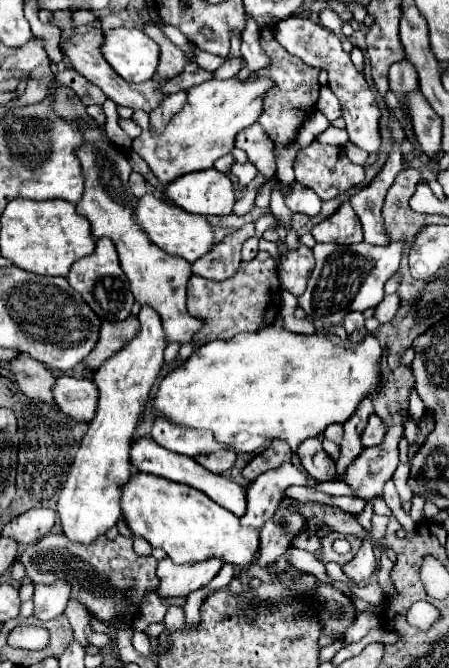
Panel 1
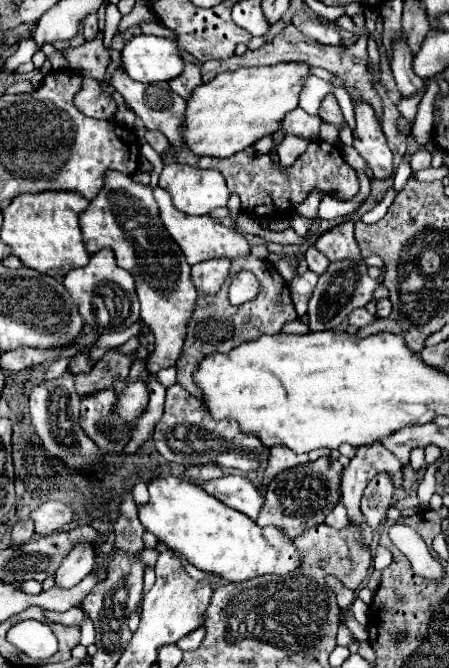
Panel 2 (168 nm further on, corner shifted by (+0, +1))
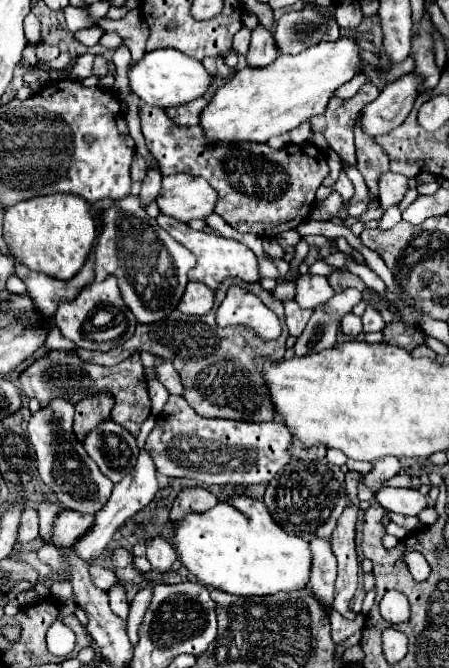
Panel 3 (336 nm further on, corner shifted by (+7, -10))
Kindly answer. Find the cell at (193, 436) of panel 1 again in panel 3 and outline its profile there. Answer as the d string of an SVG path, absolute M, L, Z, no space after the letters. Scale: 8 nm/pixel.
M171 395L167 405L163 407L163 411L159 413L153 431L149 433L147 441L145 441L145 449L149 451L157 471L161 475L167 477L189 477L189 479L197 479L203 485L251 485L251 483L269 483L269 479L273 479L273 475L277 475L277 471L281 471L281 467L285 467L289 463L289 449L291 445L291 433L287 431L287 427L279 421L233 421L233 419L205 419L199 417L189 403L181 397L181 395Z

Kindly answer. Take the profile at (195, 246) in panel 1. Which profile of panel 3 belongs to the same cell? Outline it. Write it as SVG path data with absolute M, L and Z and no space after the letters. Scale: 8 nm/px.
M159 215L157 223L161 229L165 229L175 241L179 241L183 247L187 247L189 251L193 251L193 255L197 255L197 265L191 271L193 281L201 281L205 285L209 285L213 291L217 289L217 285L225 279L225 277L239 277L243 281L259 281L259 271L257 271L257 257L255 253L245 247L243 243L237 243L233 239L225 239L217 233L205 233L205 231L193 231L189 225L167 217L167 215Z

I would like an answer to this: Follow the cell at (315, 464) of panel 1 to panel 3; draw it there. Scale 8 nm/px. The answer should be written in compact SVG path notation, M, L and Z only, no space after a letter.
M313 539L311 541L313 551L313 567L311 567L311 591L317 595L317 599L325 603L333 603L333 585L337 577L337 559L331 551L329 539Z

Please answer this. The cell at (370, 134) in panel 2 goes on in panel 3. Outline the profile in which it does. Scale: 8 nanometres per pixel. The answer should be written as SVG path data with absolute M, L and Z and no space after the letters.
M385 173L379 179L379 205L387 209L389 205L395 205L403 199L407 193L407 177L397 173Z

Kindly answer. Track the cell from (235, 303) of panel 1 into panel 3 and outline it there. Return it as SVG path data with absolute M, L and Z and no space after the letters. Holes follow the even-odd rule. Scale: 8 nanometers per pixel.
M225 279L215 295L213 309L203 317L189 317L181 311L173 311L167 319L139 325L135 329L135 335L123 343L121 347L115 347L113 351L85 351L75 349L73 353L79 355L79 359L97 363L97 365L117 365L125 361L129 355L139 351L149 351L157 357L173 361L175 369L181 375L183 387L185 387L185 401L201 415L201 417L223 417L223 419L243 419L243 421L271 421L275 417L273 405L269 401L269 393L265 387L265 381L259 373L255 373L253 359L257 355L267 355L271 359L281 359L285 353L285 339L289 331L285 331L285 315L281 301L271 293L265 291L259 281L257 283L241 283L241 279ZM231 285L245 287L247 291L253 291L279 319L283 333L273 341L265 343L265 339L257 339L249 327L219 327L215 321L215 311L221 305L225 297L225 289Z

